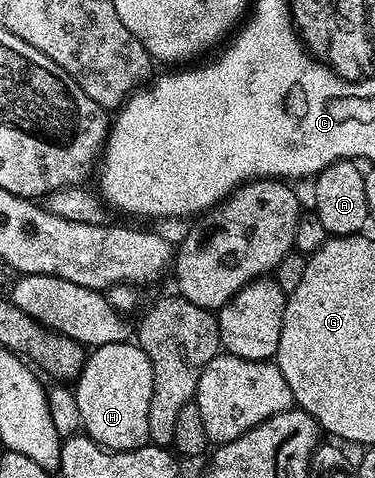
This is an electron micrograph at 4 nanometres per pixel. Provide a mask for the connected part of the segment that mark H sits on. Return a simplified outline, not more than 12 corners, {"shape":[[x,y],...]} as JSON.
{"shape":[[132,340],[75,378],[81,429],[105,449],[150,444],[153,364]]}

